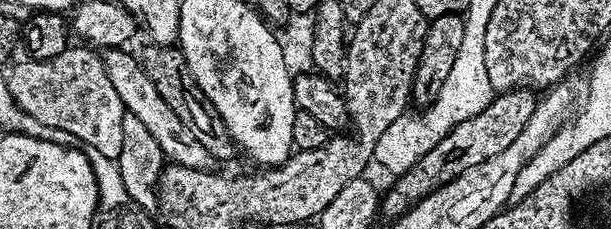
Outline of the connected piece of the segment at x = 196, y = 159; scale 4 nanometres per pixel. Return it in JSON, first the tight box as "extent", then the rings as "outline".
{"extent":[101,47,217,171],"outline":[[[108,47],[102,52],[101,58],[107,67],[109,81],[113,81],[113,89],[117,89],[117,95],[121,97],[126,114],[137,116],[149,128],[149,133],[153,133],[157,145],[161,145],[164,156],[170,162],[205,171],[216,166],[217,161],[209,149],[205,149],[205,145],[201,145],[201,141],[197,141],[195,134],[187,128],[185,121],[181,121],[181,117],[177,117],[177,113],[165,105],[165,97],[157,93],[157,88],[153,86],[153,81],[149,81],[142,62],[136,56],[134,59],[123,47]]]}

